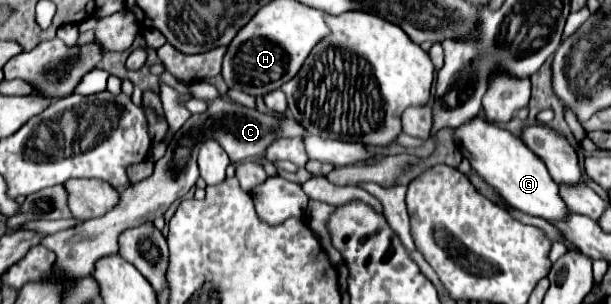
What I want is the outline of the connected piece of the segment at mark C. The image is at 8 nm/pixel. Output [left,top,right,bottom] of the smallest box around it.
[41,96,305,276]

